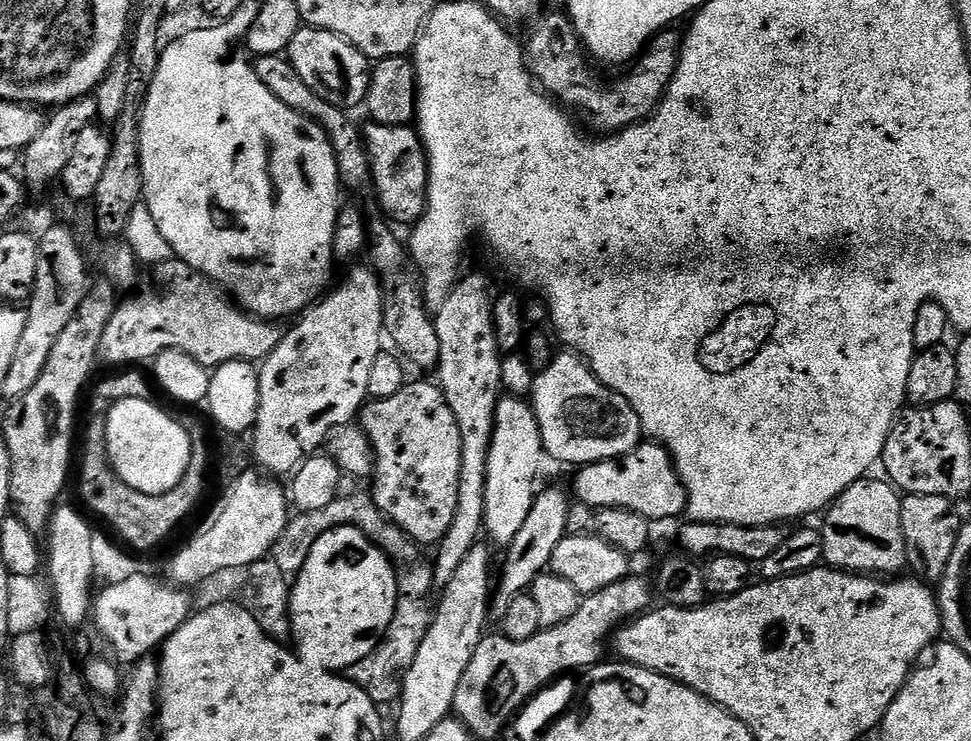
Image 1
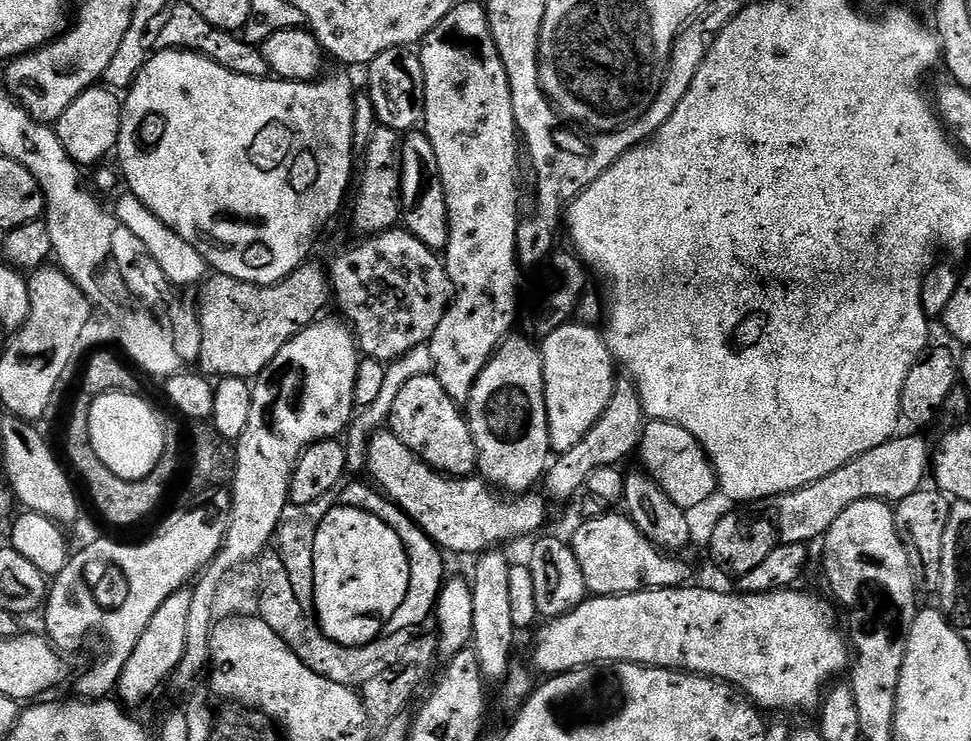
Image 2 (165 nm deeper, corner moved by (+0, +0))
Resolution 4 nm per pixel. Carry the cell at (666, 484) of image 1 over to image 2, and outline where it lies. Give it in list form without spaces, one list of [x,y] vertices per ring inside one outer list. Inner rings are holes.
[[[648,420],[643,434],[640,435],[639,456],[639,467],[662,488],[670,502],[674,502],[679,508],[700,508],[712,495],[717,495],[716,472],[708,460],[708,455],[694,438],[694,434],[690,434],[690,430],[674,426],[674,422]]]

